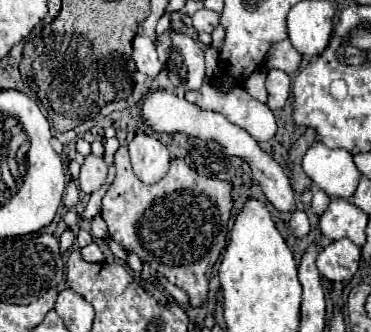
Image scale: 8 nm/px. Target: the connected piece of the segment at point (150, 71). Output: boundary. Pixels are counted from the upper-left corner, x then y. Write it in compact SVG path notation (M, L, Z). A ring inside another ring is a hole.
M136 35L134 43L132 43L134 51L132 51L132 59L138 67L138 71L142 71L148 77L156 77L162 71L162 65L156 57L156 45L152 39L148 39L146 35Z

